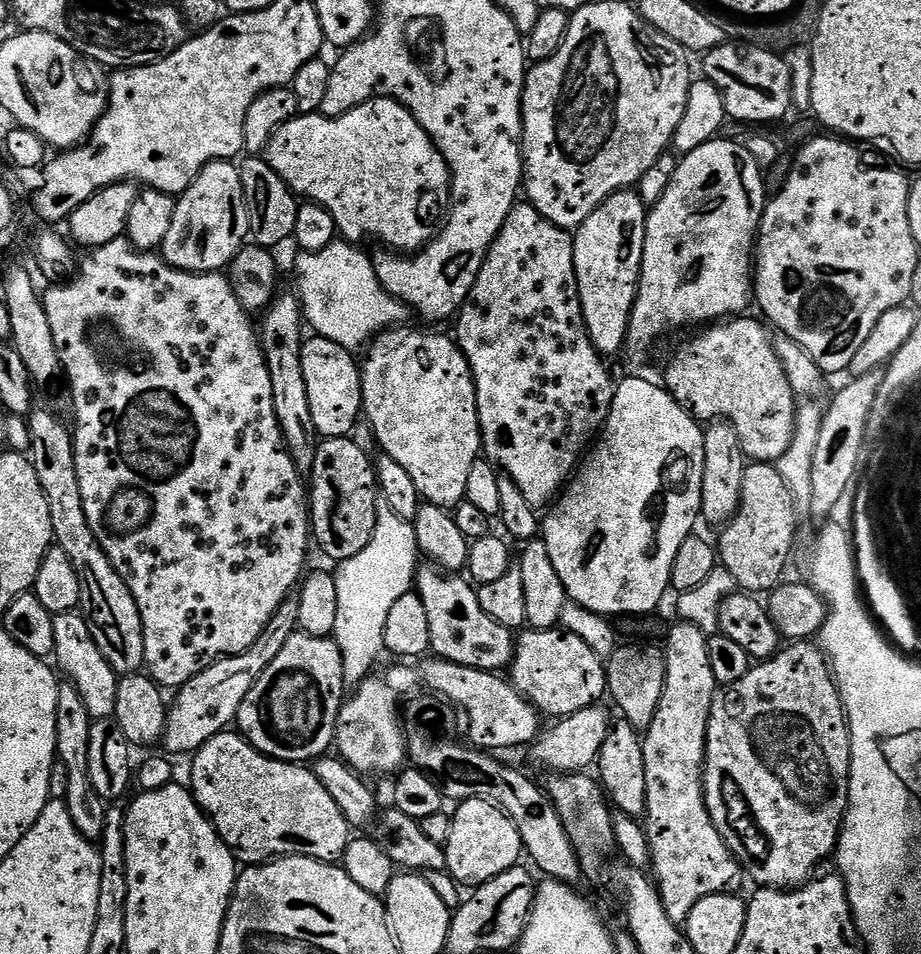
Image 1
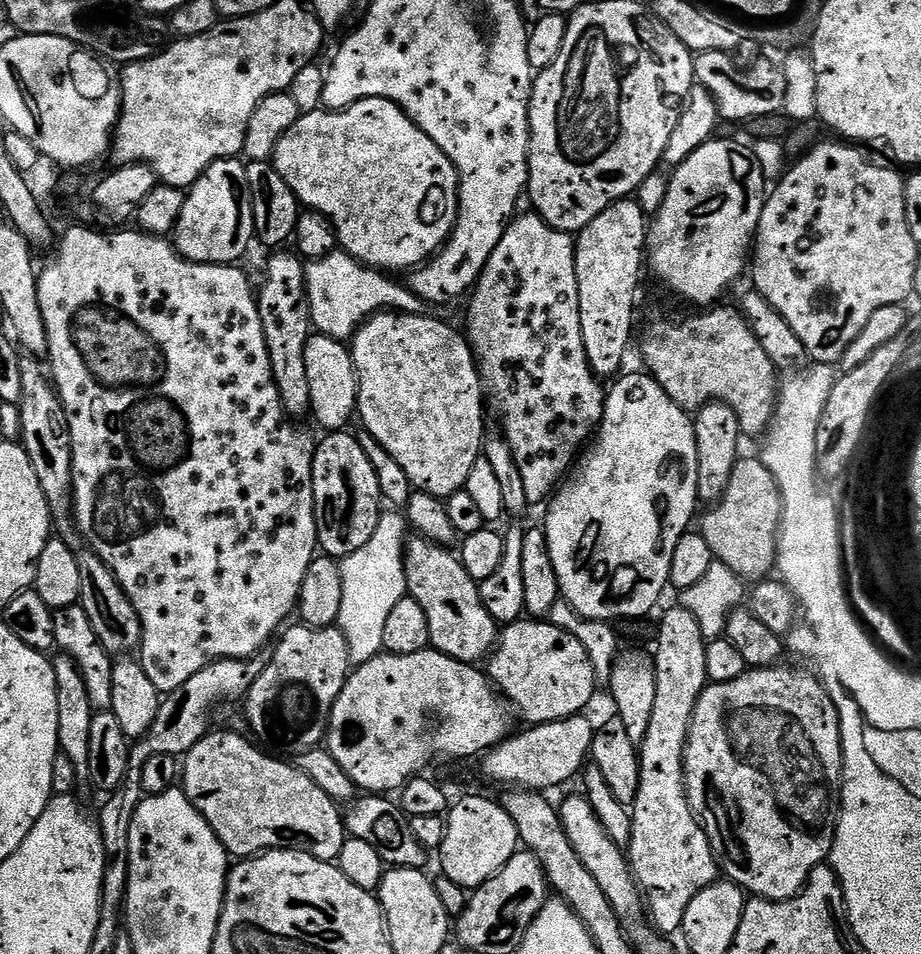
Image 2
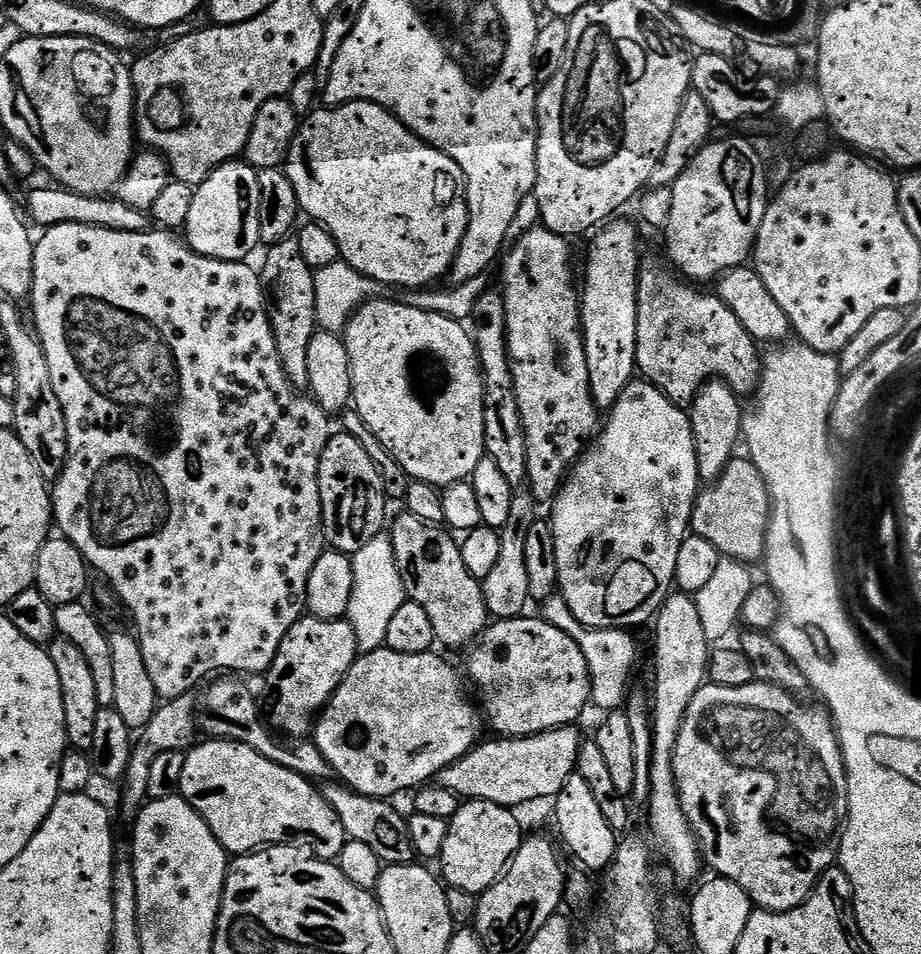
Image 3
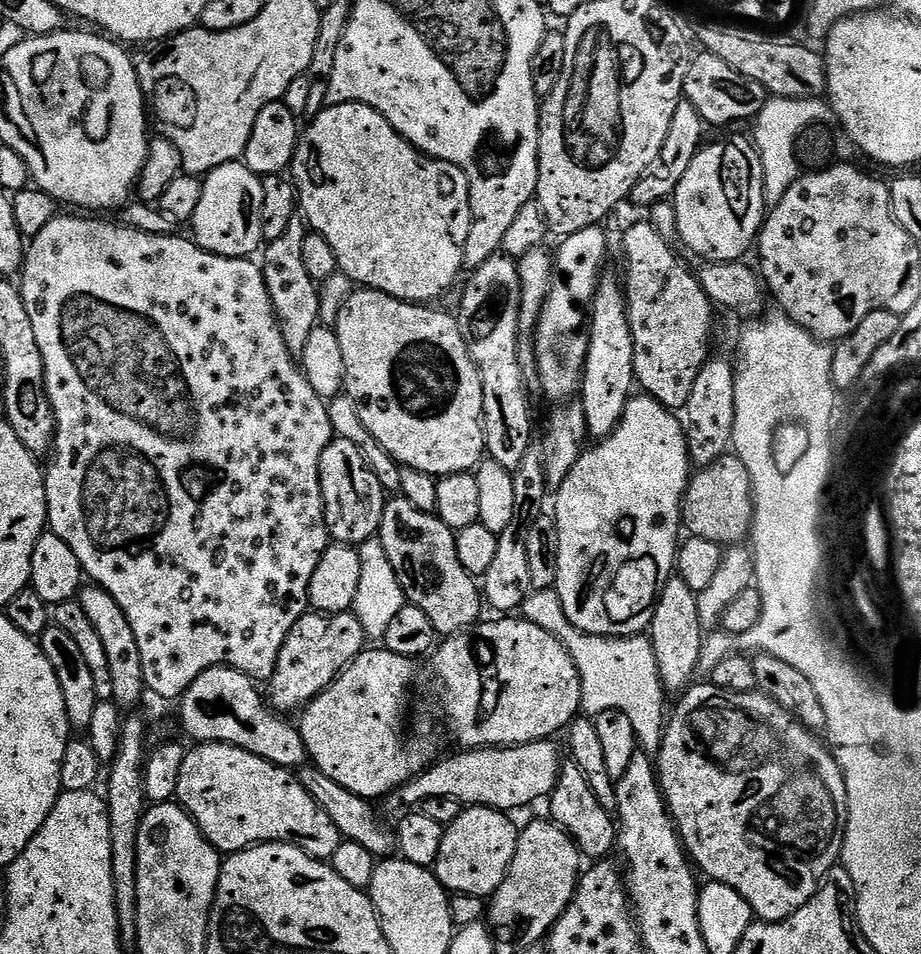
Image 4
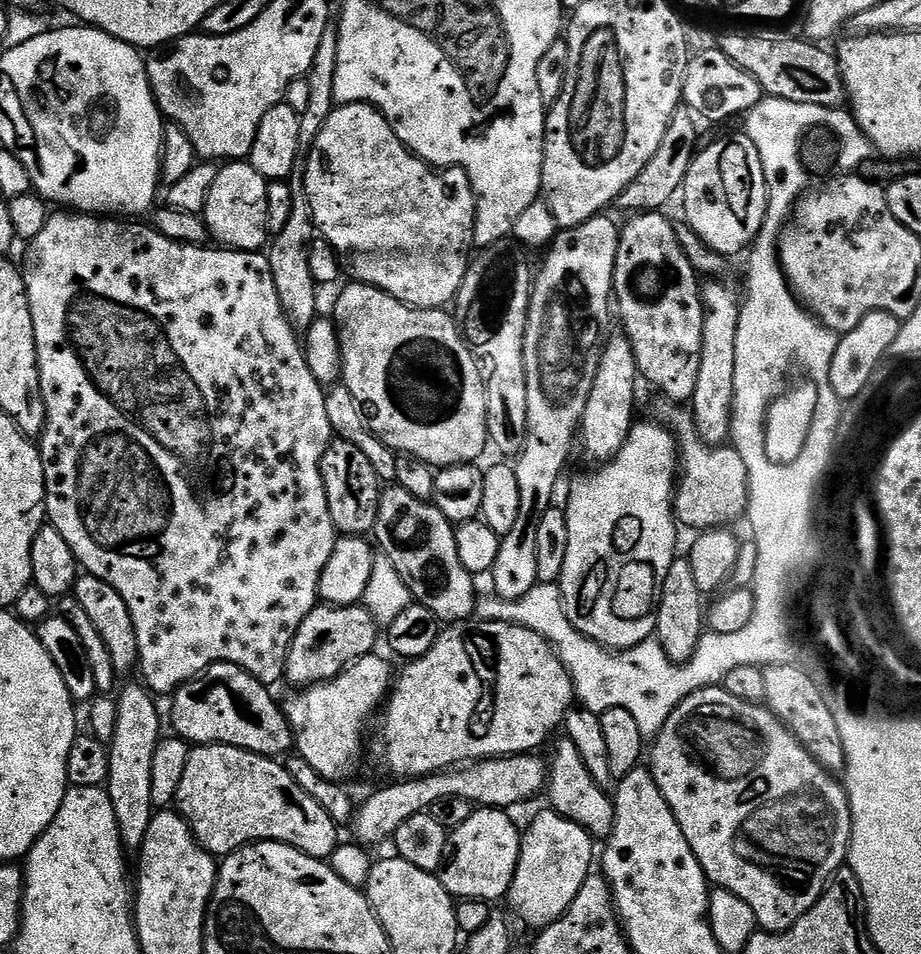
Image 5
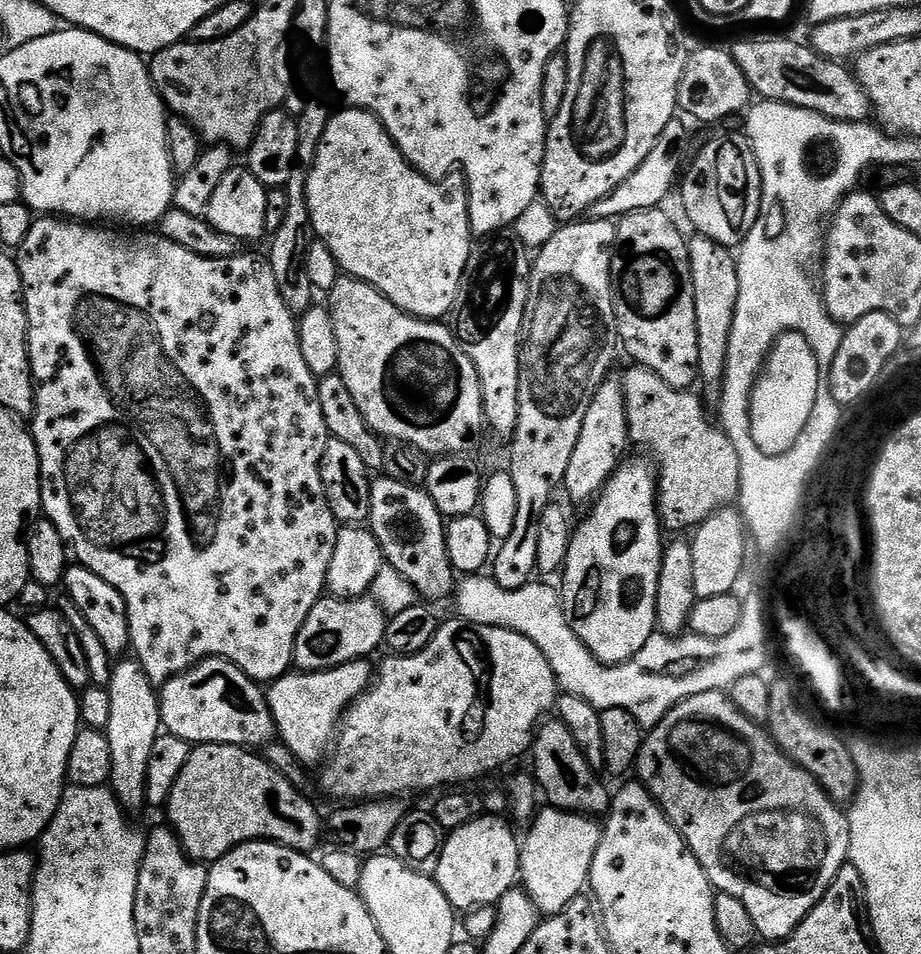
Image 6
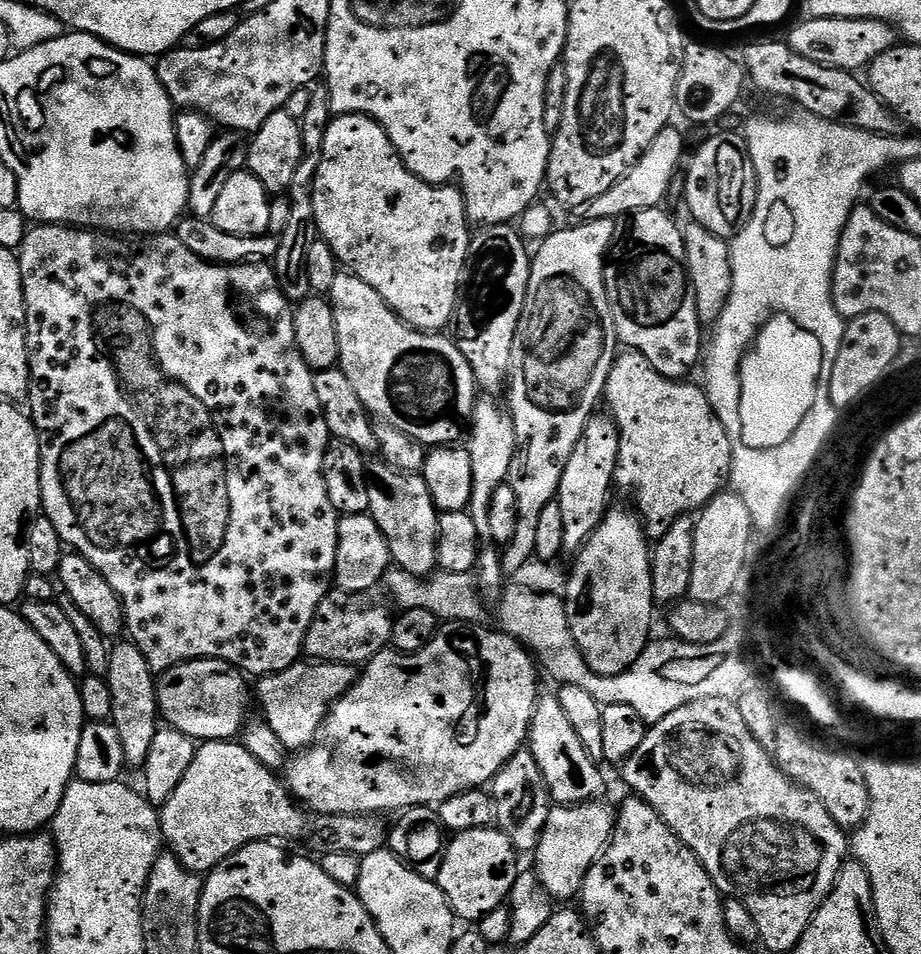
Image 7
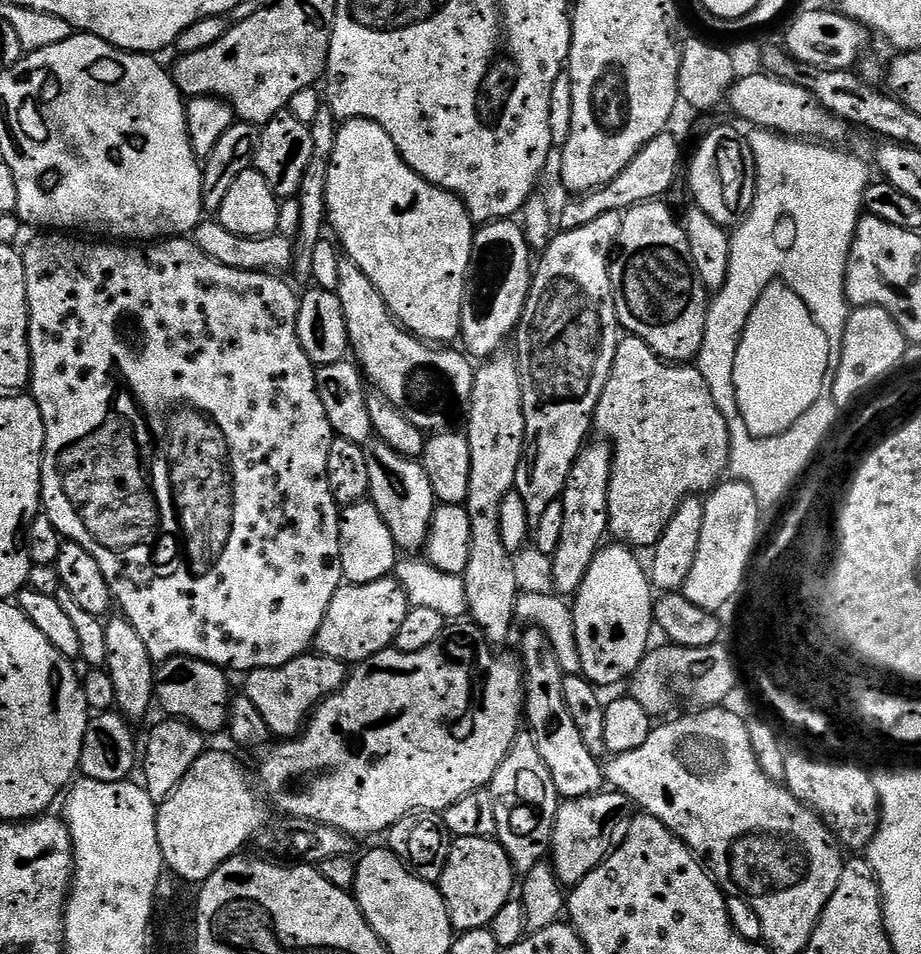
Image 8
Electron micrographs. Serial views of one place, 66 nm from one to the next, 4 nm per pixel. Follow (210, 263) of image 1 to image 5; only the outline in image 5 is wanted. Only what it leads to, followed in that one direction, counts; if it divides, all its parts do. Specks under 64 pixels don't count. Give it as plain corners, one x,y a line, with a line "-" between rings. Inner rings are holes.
228,162
217,171
214,186
210,190
210,198
206,198
206,206
202,213
204,225
208,227
209,237
217,245
238,252
260,252
269,243
268,211
266,210
266,194
269,181
254,170
254,166
247,162

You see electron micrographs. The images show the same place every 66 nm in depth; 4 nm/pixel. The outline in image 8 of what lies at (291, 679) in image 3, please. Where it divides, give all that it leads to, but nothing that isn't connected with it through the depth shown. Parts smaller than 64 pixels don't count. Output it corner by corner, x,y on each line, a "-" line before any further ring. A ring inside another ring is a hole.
394,578
369,584
345,583
334,594
334,598
330,598
330,610
326,610
322,626
318,626
315,651
349,666
368,660
374,654
385,652
395,645
398,629
409,607
402,586

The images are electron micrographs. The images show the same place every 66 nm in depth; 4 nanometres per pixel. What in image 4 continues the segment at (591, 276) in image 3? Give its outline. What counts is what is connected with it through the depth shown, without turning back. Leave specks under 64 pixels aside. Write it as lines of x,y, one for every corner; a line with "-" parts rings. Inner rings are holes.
604,274
600,277
600,287
596,289
594,307
590,313
588,366
584,370
584,382
578,393
589,437
609,436
619,426
623,411
634,396
632,388
635,384
634,338
628,321
628,301
624,298
624,286
617,277
615,280

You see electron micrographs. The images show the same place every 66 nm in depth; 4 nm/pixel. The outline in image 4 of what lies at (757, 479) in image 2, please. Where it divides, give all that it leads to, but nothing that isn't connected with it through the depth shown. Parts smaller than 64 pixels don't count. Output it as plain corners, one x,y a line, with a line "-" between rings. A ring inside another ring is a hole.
725,454
719,460
701,468
689,479
688,490
684,493
682,524
691,535
706,538
721,546
739,545
752,530
752,483
746,466
735,454

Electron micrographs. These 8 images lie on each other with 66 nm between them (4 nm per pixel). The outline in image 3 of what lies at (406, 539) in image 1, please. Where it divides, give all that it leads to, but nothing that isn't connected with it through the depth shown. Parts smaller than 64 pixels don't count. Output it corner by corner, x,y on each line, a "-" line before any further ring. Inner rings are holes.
381,534
370,538
362,550
351,553
352,593
347,619
354,628
357,649
361,653
373,652
386,645
386,630
395,612
404,605
406,599
402,586
402,574
398,574
394,562
392,537

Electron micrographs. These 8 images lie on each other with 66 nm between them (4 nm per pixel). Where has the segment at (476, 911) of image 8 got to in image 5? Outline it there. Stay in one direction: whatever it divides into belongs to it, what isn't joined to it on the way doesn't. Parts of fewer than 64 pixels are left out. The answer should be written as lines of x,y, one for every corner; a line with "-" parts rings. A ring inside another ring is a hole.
477,807
462,822
462,826
451,829
448,834
448,845
446,854
442,858
442,866
438,873
442,886
457,901
461,900
486,900
489,902
503,901
507,897
512,879
518,866
520,857
521,829
516,829
516,824
511,820
509,813
503,808
482,808

